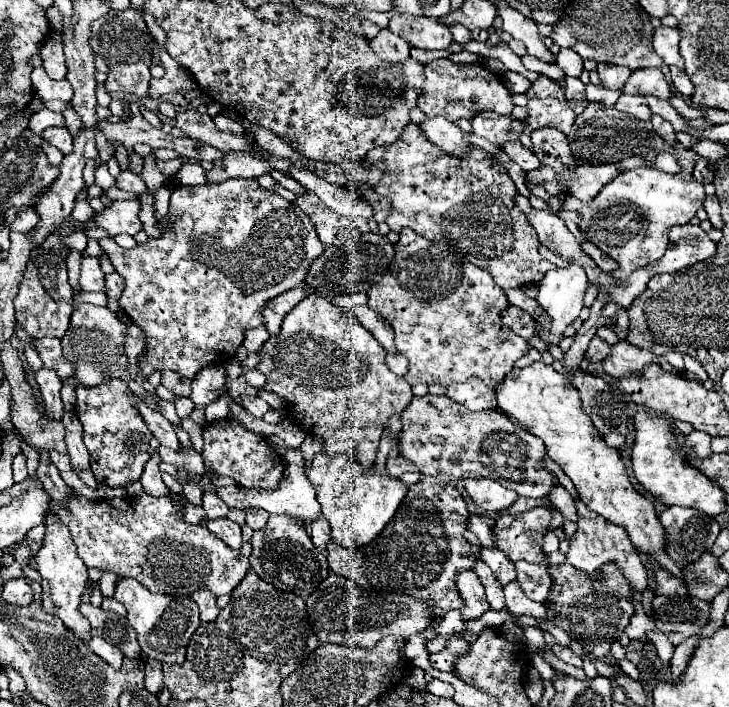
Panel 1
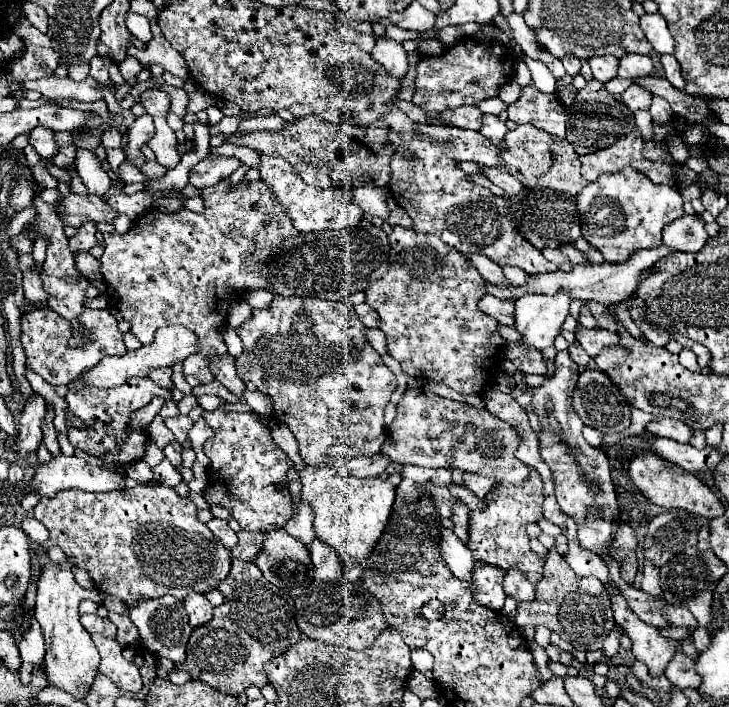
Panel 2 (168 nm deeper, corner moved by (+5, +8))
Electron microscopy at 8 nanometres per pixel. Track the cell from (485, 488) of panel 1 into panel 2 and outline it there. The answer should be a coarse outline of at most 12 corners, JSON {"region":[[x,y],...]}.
{"region":[[464,472],[462,484],[478,498],[492,490],[494,482],[480,474]]}

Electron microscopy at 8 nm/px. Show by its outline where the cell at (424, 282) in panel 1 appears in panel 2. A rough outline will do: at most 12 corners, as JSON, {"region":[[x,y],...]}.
{"region":[[394,226],[366,290],[408,376],[490,388],[484,278],[436,234]]}

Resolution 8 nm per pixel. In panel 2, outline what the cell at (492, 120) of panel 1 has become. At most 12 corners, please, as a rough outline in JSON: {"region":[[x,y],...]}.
{"region":[[476,106],[444,110],[444,126],[480,130],[482,112]]}

